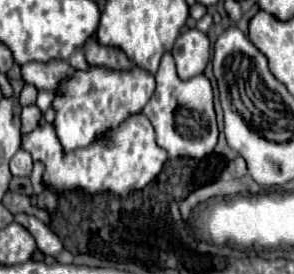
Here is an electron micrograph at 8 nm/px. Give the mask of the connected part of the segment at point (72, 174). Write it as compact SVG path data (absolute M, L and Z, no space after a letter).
M143 114L125 118L117 128L109 130L105 136L99 136L89 146L71 152L63 150L53 124L37 124L31 132L21 134L21 148L27 150L35 162L41 162L45 166L43 184L47 188L53 188L55 192L77 190L81 194L91 196L103 192L127 196L135 190L141 190L157 176L157 172L161 172L167 160L167 152L157 146L153 126Z

